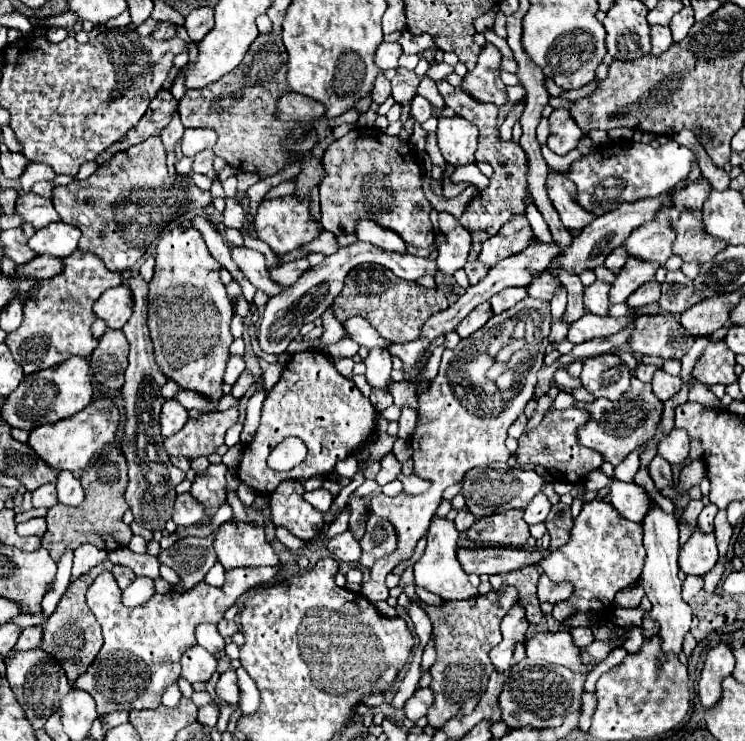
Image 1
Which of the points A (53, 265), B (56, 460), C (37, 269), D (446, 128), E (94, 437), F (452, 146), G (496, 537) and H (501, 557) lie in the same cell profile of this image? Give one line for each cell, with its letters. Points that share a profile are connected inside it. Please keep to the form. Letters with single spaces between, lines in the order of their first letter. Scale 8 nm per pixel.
A C
B E
D F
G
H

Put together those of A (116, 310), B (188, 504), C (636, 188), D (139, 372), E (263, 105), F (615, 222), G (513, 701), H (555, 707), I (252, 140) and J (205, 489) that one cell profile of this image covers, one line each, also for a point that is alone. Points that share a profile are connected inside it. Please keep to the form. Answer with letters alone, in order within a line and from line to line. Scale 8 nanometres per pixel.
A
B
C
D
E I
F
G H
J

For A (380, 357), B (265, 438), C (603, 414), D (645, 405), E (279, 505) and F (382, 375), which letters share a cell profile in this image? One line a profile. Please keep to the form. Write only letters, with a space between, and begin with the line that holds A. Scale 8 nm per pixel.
A F
B
C D
E

